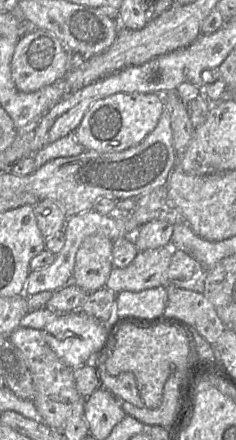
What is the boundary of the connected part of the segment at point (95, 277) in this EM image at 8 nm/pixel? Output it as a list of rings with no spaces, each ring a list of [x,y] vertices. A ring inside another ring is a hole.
[[[103,234],[87,236],[81,243],[74,264],[74,283],[86,292],[104,288],[113,265],[114,241]]]

